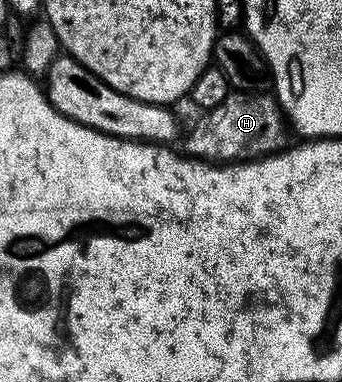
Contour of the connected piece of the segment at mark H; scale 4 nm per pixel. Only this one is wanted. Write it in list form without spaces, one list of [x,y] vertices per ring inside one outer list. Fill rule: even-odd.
[[[232,93],[216,109],[201,114],[184,141],[183,152],[191,158],[213,163],[247,162],[277,154],[289,146],[290,134],[277,98],[267,95]]]

